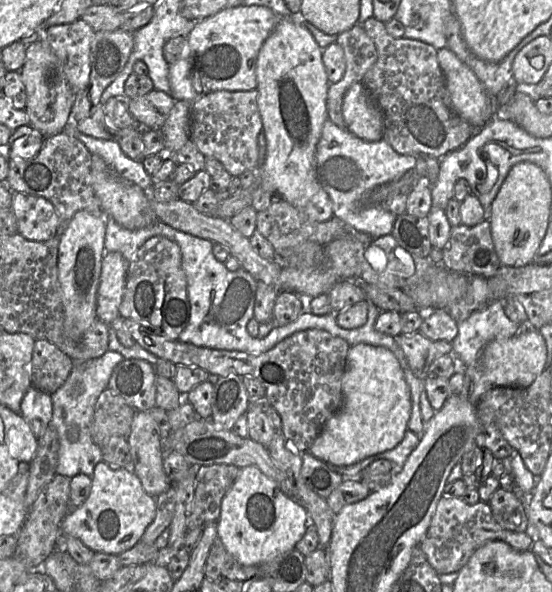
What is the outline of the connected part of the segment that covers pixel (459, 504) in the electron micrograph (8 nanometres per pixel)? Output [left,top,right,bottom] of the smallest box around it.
[420,496,533,575]

